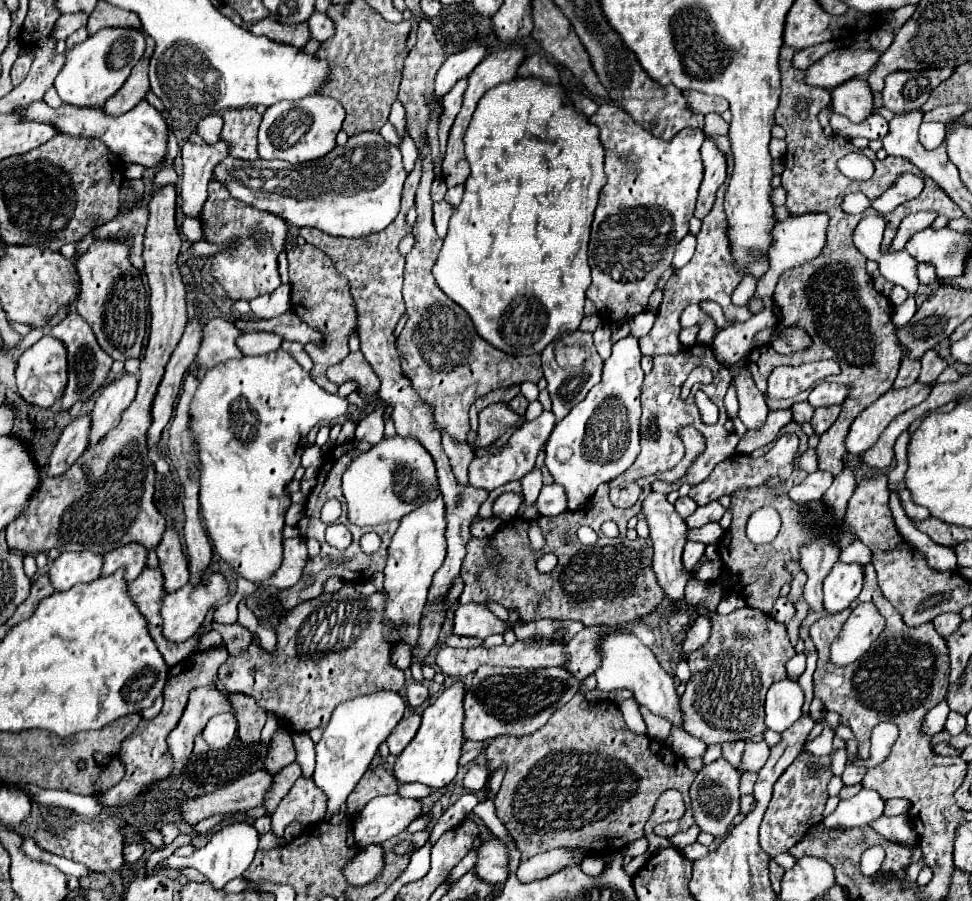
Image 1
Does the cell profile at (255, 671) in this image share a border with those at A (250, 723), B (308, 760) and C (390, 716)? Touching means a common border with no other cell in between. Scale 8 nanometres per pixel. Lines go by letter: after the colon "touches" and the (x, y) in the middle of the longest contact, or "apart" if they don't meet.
A: touches (251, 698)
B: touches (300, 732)
C: touches (357, 697)

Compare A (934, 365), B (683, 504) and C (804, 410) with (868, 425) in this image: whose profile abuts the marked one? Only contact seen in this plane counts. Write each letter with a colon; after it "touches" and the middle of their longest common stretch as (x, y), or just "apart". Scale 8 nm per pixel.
A: touches (923, 383)
B: apart
C: apart

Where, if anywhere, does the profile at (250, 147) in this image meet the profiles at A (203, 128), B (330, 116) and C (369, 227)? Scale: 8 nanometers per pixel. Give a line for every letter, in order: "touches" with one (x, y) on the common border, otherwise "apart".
A: touches (222, 126)
B: touches (257, 138)
C: touches (242, 158)

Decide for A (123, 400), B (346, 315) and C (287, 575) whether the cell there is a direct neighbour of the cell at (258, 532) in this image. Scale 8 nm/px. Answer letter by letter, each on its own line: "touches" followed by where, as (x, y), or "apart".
A: apart
B: touches (319, 385)
C: touches (279, 565)

